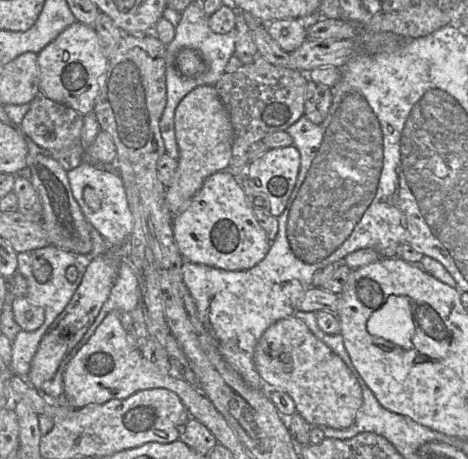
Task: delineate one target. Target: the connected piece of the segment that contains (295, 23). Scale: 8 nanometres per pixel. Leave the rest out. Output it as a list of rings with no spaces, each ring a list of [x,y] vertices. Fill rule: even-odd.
[[[278,19],[262,23],[266,25],[272,39],[288,53],[293,52],[307,39],[304,19]]]

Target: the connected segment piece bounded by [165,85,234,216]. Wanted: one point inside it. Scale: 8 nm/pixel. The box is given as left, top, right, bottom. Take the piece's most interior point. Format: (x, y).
(204, 133)

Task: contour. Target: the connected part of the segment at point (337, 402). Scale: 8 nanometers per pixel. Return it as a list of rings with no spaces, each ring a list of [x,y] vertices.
[[[295,315],[278,320],[265,331],[256,345],[254,362],[269,390],[278,389],[289,394],[295,402],[296,412],[312,426],[346,429],[354,423],[363,402],[362,390],[357,379],[344,361]]]

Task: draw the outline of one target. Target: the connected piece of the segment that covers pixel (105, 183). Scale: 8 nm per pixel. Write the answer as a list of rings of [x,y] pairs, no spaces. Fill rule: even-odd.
[[[83,161],[78,167],[67,171],[70,187],[75,200],[78,202],[84,216],[113,248],[124,247],[133,231],[133,215],[129,207],[128,197],[121,176],[113,170],[106,170],[89,161]],[[86,187],[95,190],[100,199],[100,209],[92,210],[85,202]]]

